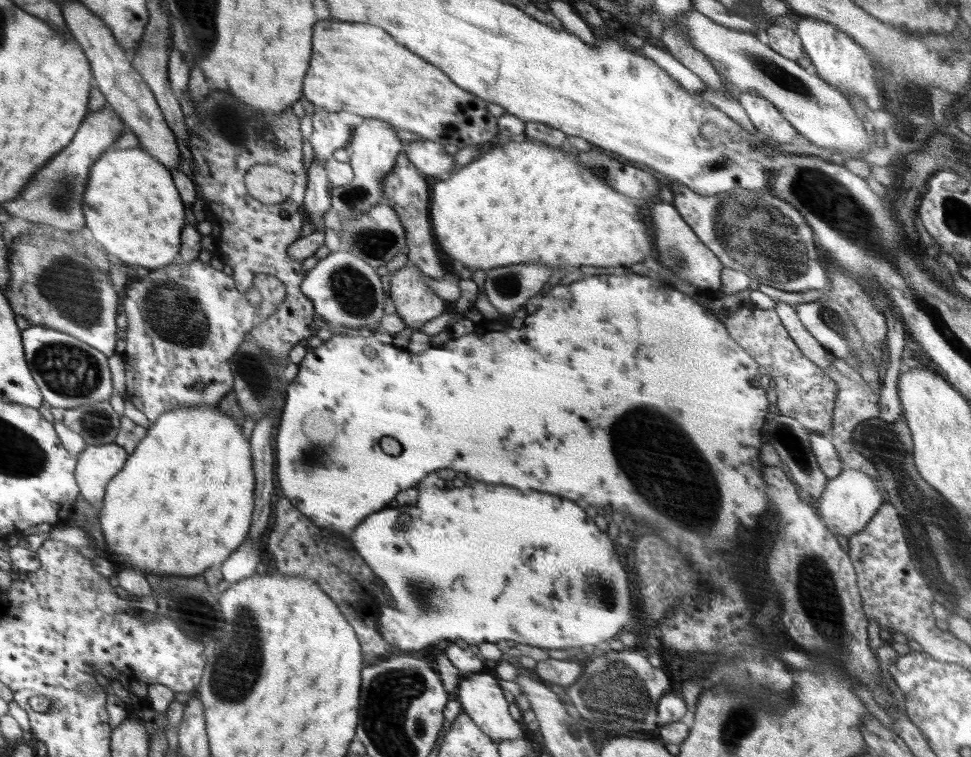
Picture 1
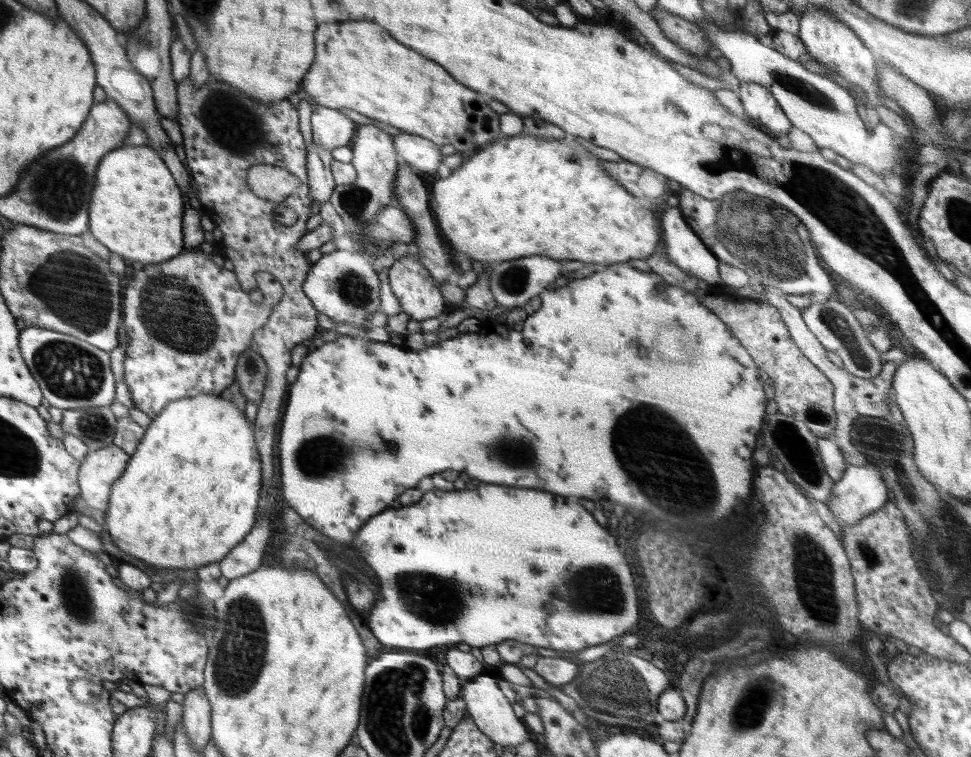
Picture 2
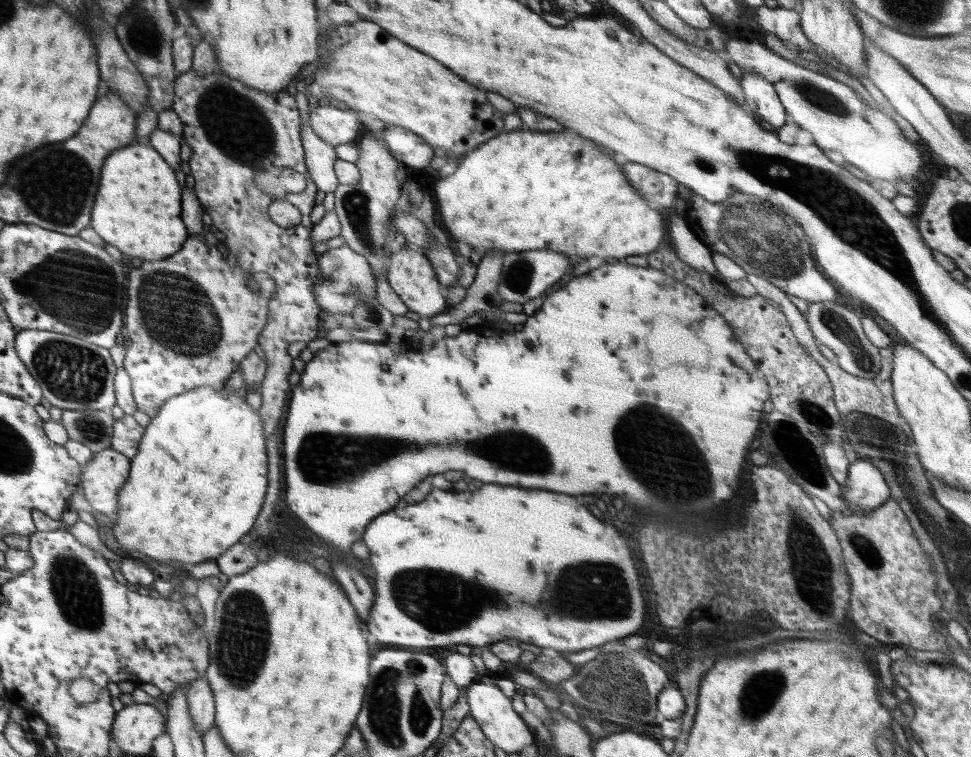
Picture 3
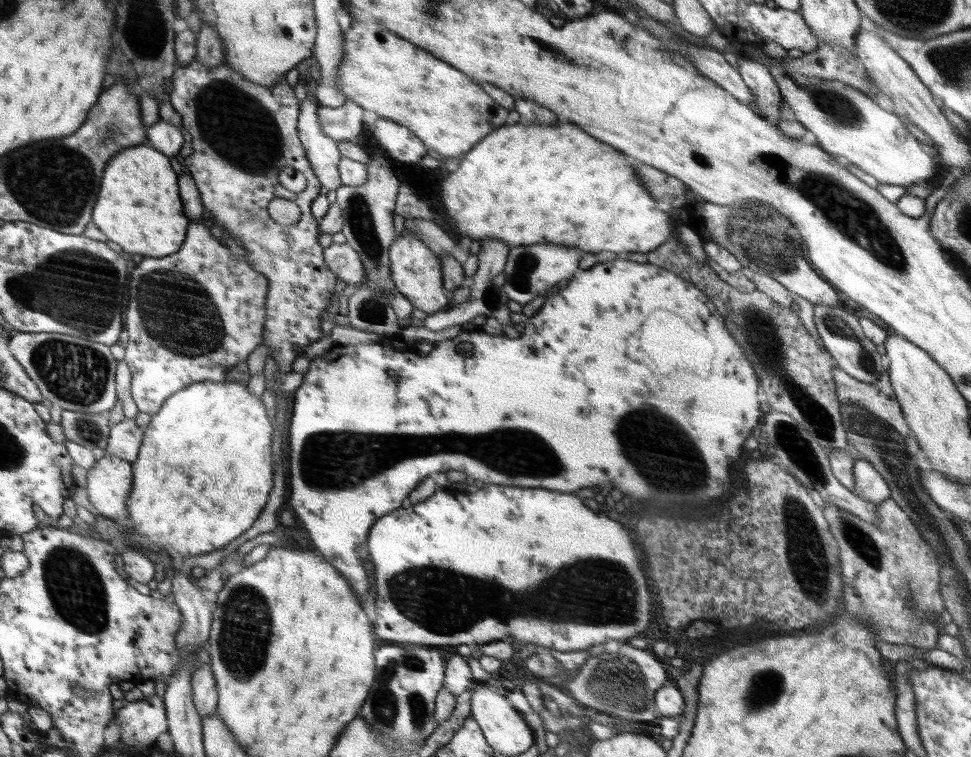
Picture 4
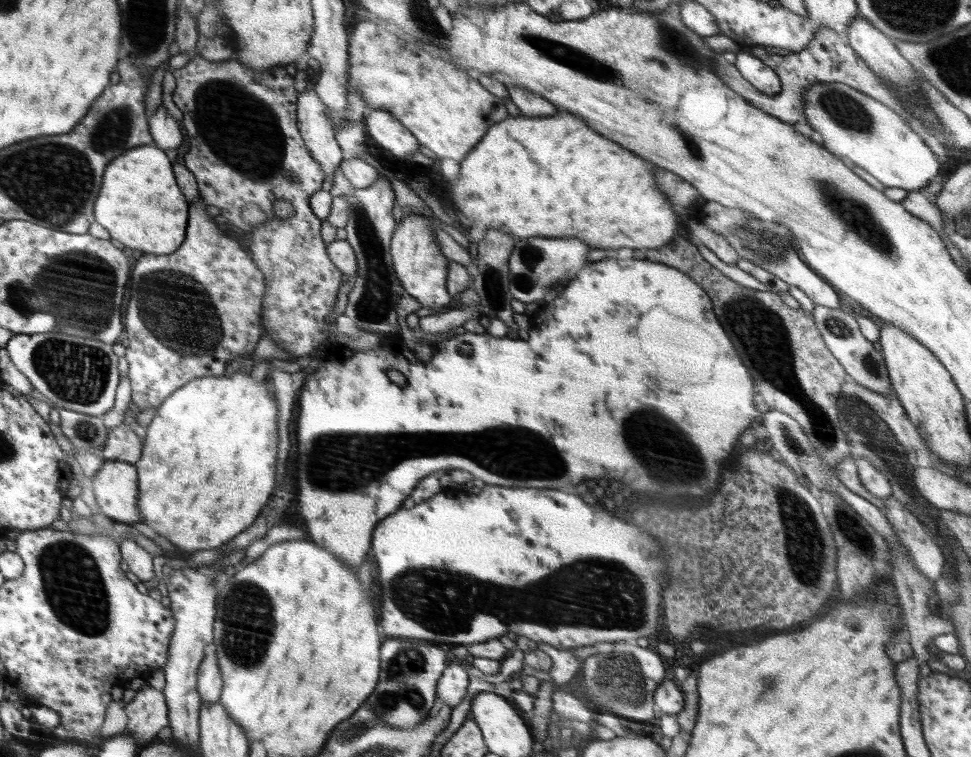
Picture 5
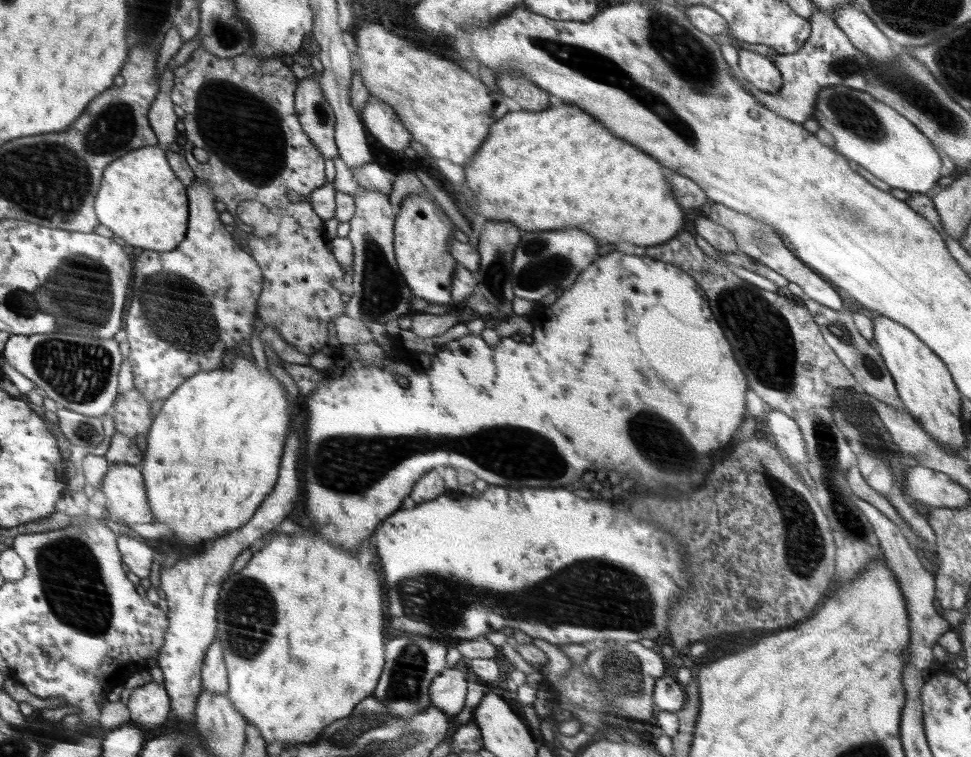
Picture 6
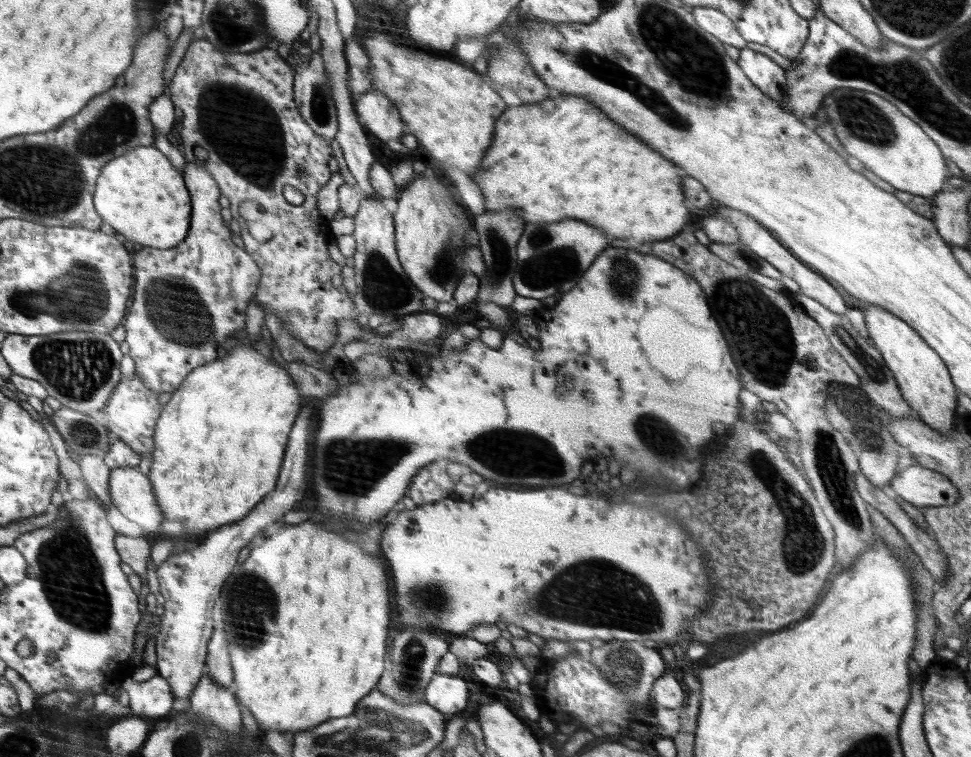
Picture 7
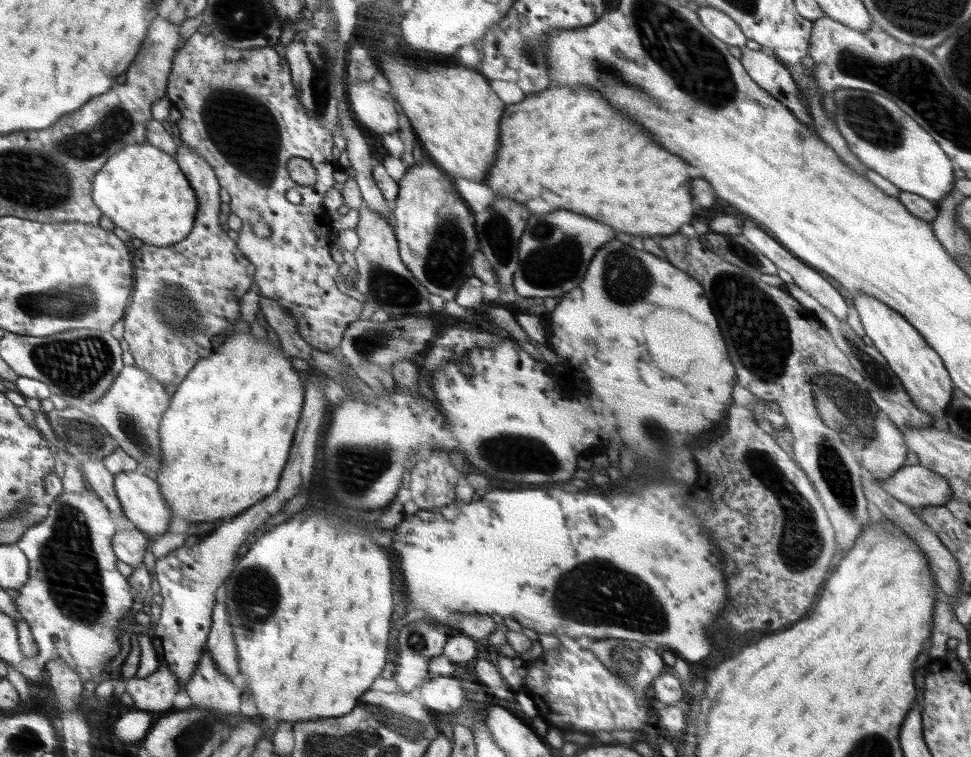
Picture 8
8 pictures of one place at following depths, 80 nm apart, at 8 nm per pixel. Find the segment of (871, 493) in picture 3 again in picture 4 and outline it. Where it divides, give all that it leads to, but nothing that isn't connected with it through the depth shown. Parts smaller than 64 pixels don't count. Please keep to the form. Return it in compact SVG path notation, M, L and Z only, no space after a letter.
M857 460L853 464L854 488L853 492L871 502L881 506L882 502L890 499L890 487L885 478L867 460Z

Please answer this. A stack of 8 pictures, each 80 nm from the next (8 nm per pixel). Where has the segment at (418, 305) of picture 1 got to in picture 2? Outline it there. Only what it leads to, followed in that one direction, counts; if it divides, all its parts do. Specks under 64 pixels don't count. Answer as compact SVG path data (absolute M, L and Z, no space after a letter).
M407 254L394 262L388 273L390 289L411 320L421 322L442 314L446 304L444 296L436 288L434 277L416 257Z

